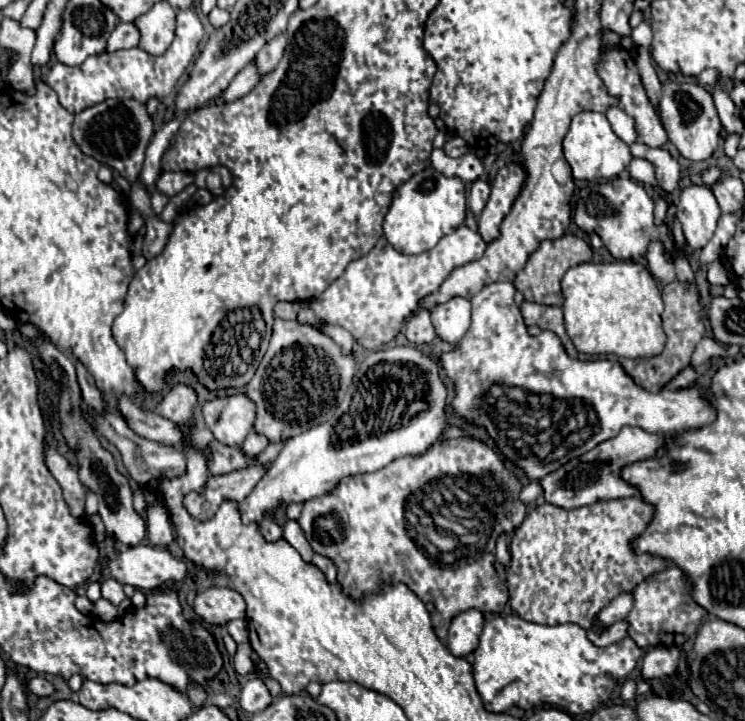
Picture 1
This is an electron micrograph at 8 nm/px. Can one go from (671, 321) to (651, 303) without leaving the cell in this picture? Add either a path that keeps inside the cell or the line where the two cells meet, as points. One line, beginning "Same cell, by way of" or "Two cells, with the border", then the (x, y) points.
Two cells, with the border (627, 358), (655, 357), (665, 347), (667, 337), (661, 320), (661, 314), (665, 305), (661, 296), (660, 286)

